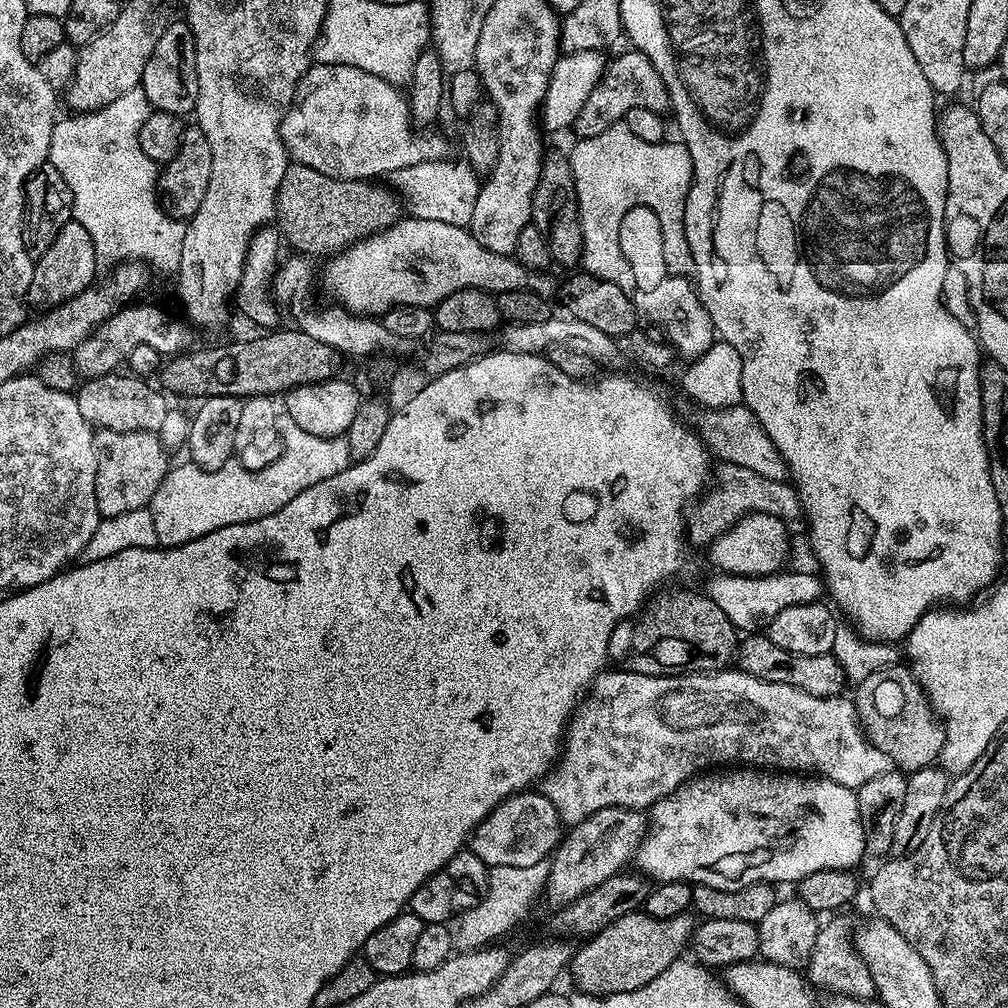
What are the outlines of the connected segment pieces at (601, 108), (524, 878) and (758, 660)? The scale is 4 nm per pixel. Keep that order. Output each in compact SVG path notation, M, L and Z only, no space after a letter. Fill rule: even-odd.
M627 50L616 61L609 63L604 69L604 75L597 82L594 90L590 92L590 98L586 98L582 110L578 110L578 118L574 125L577 137L597 136L602 134L611 124L623 121L624 115L635 108L645 108L664 114L669 111L668 91L650 62L642 53L635 50Z
M535 864L534 866L498 866L491 869L488 874L488 889L482 898L482 902L478 902L478 906L474 906L470 911L463 913L459 917L458 923L454 928L454 944L460 952L474 952L477 948L486 948L497 943L499 936L504 936L528 911L532 908L532 903L536 899L541 899L542 893L545 891L548 882L548 864Z
M748 634L738 644L738 668L748 676L758 678L762 682L794 686L806 694L814 694L818 698L839 696L845 691L846 679L842 666L831 654L794 654L790 650L782 650L782 646L774 646L766 634Z

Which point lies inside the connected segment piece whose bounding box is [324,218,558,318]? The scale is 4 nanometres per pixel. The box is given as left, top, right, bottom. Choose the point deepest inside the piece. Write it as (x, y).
(414, 262)

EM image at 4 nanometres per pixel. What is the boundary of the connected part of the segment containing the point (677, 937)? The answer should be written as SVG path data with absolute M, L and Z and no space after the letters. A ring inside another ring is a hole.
M642 910L626 914L626 918L618 918L618 922L610 922L610 926L587 937L581 943L584 945L575 949L570 965L575 987L591 996L609 996L633 992L654 982L666 966L685 955L697 923L691 911L678 914L678 918L659 920L650 918Z

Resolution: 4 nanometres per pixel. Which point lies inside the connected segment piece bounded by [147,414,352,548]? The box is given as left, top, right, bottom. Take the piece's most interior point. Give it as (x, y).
(191, 502)

